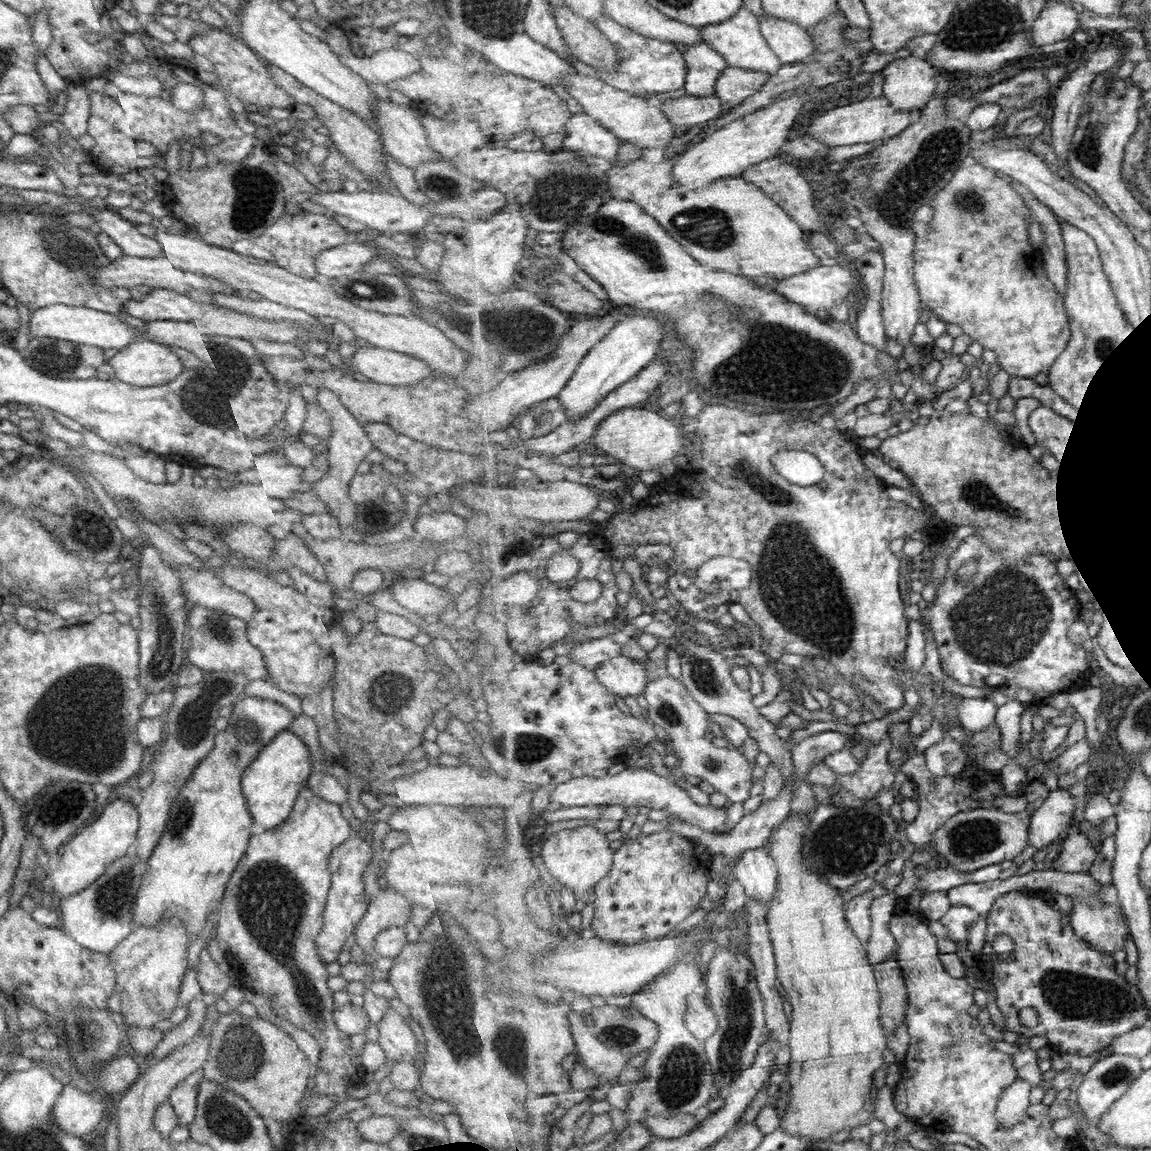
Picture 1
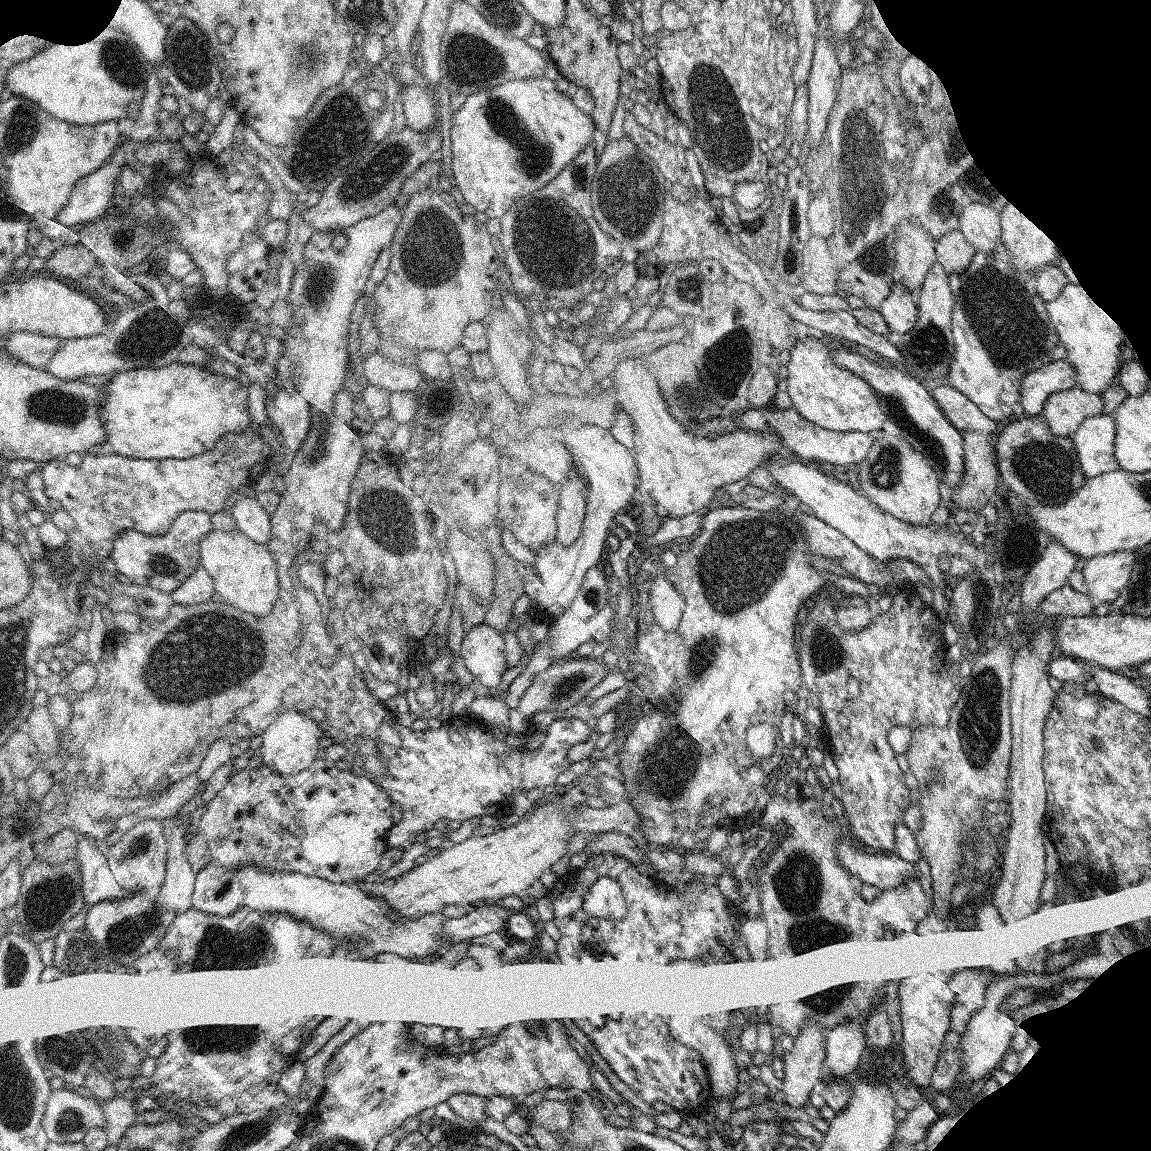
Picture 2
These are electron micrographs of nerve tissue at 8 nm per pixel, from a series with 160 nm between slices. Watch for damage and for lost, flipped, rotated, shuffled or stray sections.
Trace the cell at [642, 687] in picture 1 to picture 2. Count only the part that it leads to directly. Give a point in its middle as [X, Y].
[482, 651]

